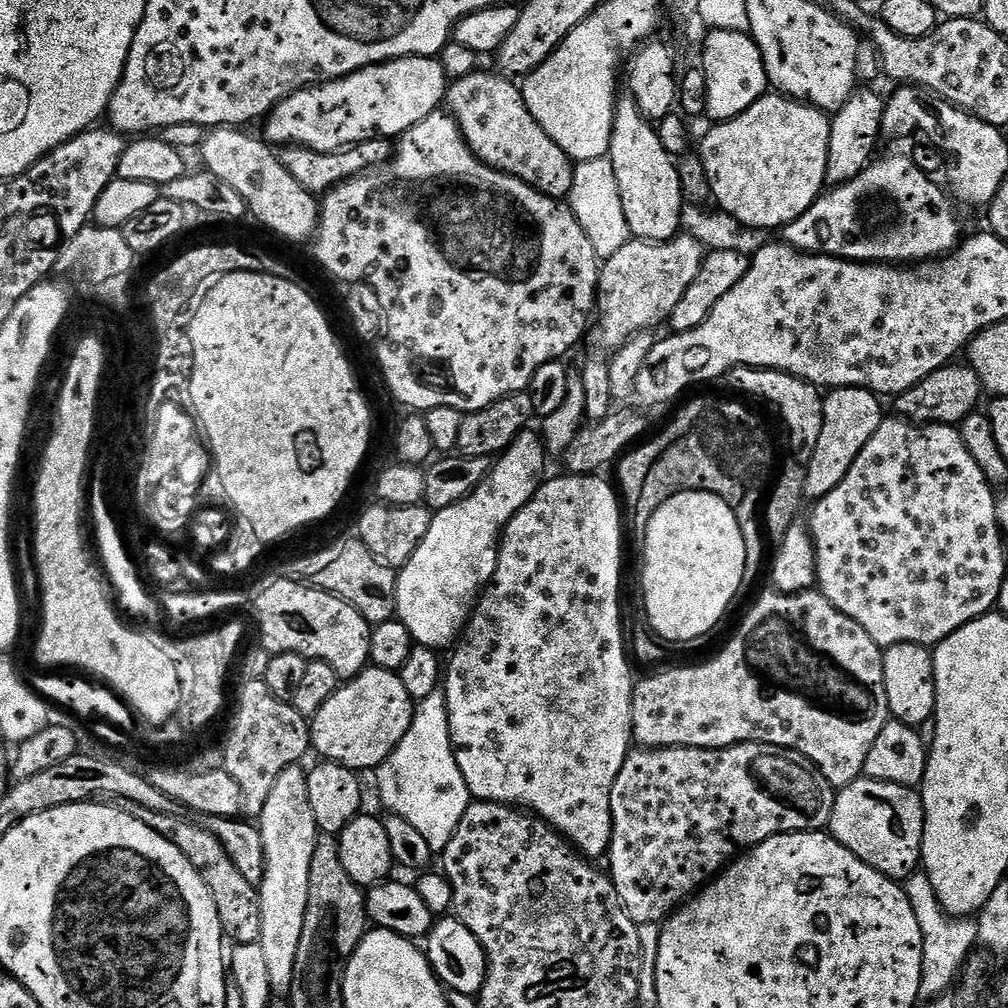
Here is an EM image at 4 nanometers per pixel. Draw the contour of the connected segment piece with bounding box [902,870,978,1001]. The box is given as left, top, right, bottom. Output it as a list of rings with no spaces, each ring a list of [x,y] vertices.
[[[917,870],[903,881],[904,893],[910,898],[910,906],[914,906],[914,918],[918,918],[918,926],[922,926],[922,982],[920,983],[920,1000],[934,1000],[946,992],[953,991],[952,984],[961,979],[962,973],[973,955],[972,947],[978,944],[976,920],[951,916],[938,902],[938,894],[934,894],[934,886],[930,886],[930,878],[923,871]]]

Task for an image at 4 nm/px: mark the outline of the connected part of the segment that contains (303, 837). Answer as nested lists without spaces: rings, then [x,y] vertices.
[[[300,766],[282,770],[270,798],[258,813],[258,827],[264,847],[264,877],[258,885],[262,916],[258,943],[266,957],[270,986],[277,997],[287,997],[292,991],[294,962],[298,958],[298,942],[302,942],[302,926],[306,918],[306,902],[310,898],[310,861],[318,829],[314,809],[310,807],[310,793],[306,790],[308,772]]]

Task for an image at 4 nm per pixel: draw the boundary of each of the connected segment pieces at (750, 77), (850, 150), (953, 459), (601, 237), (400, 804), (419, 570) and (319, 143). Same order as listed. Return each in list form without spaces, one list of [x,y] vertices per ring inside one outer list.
[[[712,30],[702,45],[702,67],[708,91],[707,119],[712,122],[732,120],[742,115],[769,87],[766,66],[755,40],[748,32]]]
[[[864,86],[853,92],[846,106],[842,106],[831,117],[830,154],[826,154],[826,181],[829,185],[848,184],[858,178],[858,174],[862,174],[877,155],[876,143],[882,140],[886,100],[883,95],[880,97],[868,88],[871,87]]]
[[[903,418],[896,420],[881,419],[878,430],[862,446],[862,454],[854,458],[854,466],[846,470],[846,478],[830,490],[821,500],[811,505],[812,517],[806,520],[806,527],[812,534],[812,545],[816,548],[816,584],[818,591],[824,595],[846,618],[854,618],[881,650],[899,644],[922,644],[935,646],[950,634],[954,634],[962,626],[980,616],[987,616],[996,608],[996,599],[1006,583],[1004,576],[1004,540],[1000,524],[996,521],[996,496],[993,485],[985,480],[982,470],[978,470],[978,462],[970,458],[970,450],[966,450],[966,442],[962,442],[959,427],[951,424],[913,424]]]
[[[607,156],[582,160],[575,165],[574,182],[570,186],[566,203],[572,209],[578,226],[586,230],[586,238],[590,238],[590,246],[594,246],[597,260],[603,262],[614,258],[614,254],[618,254],[618,250],[622,250],[622,246],[633,239],[626,214],[622,210],[622,198],[618,194],[618,178]]]
[[[437,690],[415,705],[406,738],[402,738],[383,764],[375,769],[374,776],[380,800],[388,807],[387,811],[406,818],[406,822],[430,842],[433,854],[443,853],[454,830],[458,830],[458,822],[462,822],[462,814],[466,814],[469,804],[473,803],[466,778],[462,778],[462,770],[458,770],[456,751],[452,749],[448,703],[443,691]]]
[[[532,430],[520,433],[515,441],[489,467],[488,476],[464,500],[454,506],[435,513],[430,522],[430,530],[426,530],[426,538],[422,538],[422,546],[414,550],[410,562],[399,569],[396,577],[396,616],[410,630],[413,641],[421,648],[437,650],[451,649],[459,641],[478,597],[492,583],[492,575],[498,562],[499,546],[504,535],[504,527],[530,502],[530,498],[540,489],[544,472],[544,441]]]
[[[403,56],[397,60],[388,60],[385,64],[366,66],[349,76],[303,88],[301,92],[275,104],[263,121],[262,136],[272,146],[299,146],[319,152],[338,152],[341,148],[367,140],[399,138],[403,132],[422,122],[445,103],[449,83],[439,59],[430,56]]]

